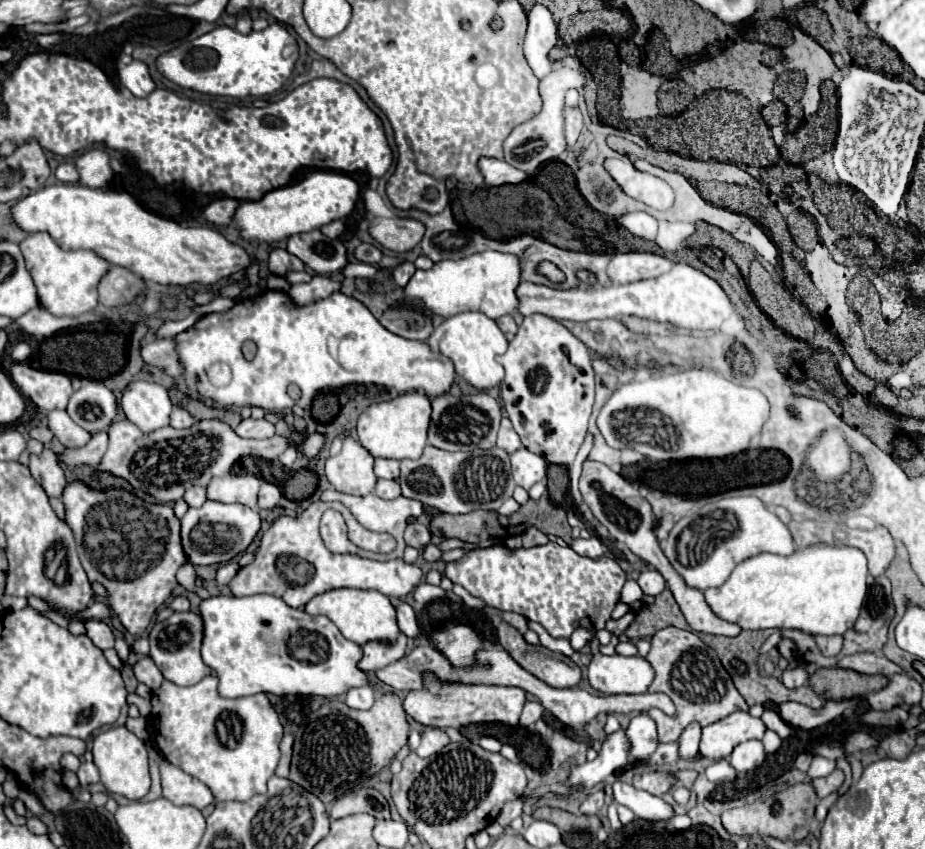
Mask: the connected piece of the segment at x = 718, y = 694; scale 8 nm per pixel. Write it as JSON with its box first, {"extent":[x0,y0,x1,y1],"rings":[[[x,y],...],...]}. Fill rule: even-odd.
{"extent":[644,627,740,743],"rings":[[[672,627],[656,631],[650,639],[650,651],[644,659],[654,669],[654,681],[650,683],[648,693],[666,693],[676,705],[674,717],[666,717],[658,709],[644,711],[656,721],[658,739],[666,739],[666,743],[672,743],[680,735],[680,731],[692,721],[700,725],[710,725],[740,709],[740,693],[734,687],[730,675],[722,669],[716,653],[708,645],[704,645],[692,631]]]}

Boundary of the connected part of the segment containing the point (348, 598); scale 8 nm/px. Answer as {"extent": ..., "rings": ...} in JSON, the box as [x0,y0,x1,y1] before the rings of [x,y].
{"extent":[306,589,400,645],"rings":[[[332,589],[322,595],[316,595],[306,605],[306,613],[328,617],[346,639],[350,639],[352,643],[358,643],[358,645],[364,645],[368,641],[380,641],[380,643],[394,645],[400,635],[400,627],[396,621],[396,609],[390,603],[390,599],[378,591]]]}

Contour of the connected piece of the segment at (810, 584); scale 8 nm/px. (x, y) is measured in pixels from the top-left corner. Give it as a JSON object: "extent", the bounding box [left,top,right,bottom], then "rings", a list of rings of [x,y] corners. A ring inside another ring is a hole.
{"extent":[704,543,868,635],"rings":[[[816,543],[816,545],[810,545],[810,547],[804,547],[804,549],[796,549],[792,555],[788,557],[782,557],[782,555],[772,555],[772,553],[762,553],[762,555],[756,555],[756,557],[750,557],[742,563],[736,565],[736,569],[732,571],[730,579],[722,585],[722,587],[716,587],[716,589],[706,589],[704,591],[704,597],[706,597],[706,603],[710,605],[710,609],[714,611],[714,615],[718,615],[720,619],[728,621],[728,623],[738,623],[742,629],[798,629],[802,633],[808,633],[808,635],[842,635],[844,631],[848,631],[850,627],[854,627],[858,615],[860,615],[860,607],[862,607],[862,601],[866,597],[866,575],[868,575],[868,567],[866,567],[866,557],[862,551],[858,551],[856,547],[836,547],[836,545],[826,545],[826,543]]]}

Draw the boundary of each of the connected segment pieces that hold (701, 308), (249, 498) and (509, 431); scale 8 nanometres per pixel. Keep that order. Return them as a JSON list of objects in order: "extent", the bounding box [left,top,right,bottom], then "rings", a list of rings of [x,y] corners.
[{"extent":[518,261,732,329],"rings":[[[672,261],[672,269],[660,277],[636,281],[630,285],[610,285],[610,287],[590,287],[590,289],[554,289],[544,285],[532,285],[522,281],[518,285],[518,311],[522,315],[542,313],[552,319],[570,321],[590,321],[608,319],[620,315],[634,315],[640,319],[668,321],[686,329],[720,329],[720,325],[732,315],[732,303],[728,295],[718,287],[714,279],[704,275],[686,263]]]},{"extent":[206,475,260,509],"rings":[[[226,475],[214,477],[206,485],[206,497],[222,503],[242,503],[256,509],[260,479],[256,475]]]},{"extent":[496,415,522,453],"rings":[[[504,415],[502,417],[502,425],[500,425],[500,431],[498,431],[498,443],[496,443],[500,449],[508,451],[508,453],[514,453],[516,449],[522,447],[520,443],[520,437],[516,435],[516,431],[512,429],[512,423],[510,419]]]}]

